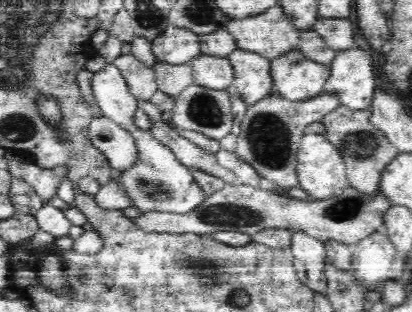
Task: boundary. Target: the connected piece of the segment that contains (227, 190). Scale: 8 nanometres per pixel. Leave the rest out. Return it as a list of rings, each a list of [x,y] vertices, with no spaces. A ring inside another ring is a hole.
[[[235,183],[225,184],[219,191],[207,195],[203,203],[187,213],[141,213],[131,221],[149,234],[193,233],[208,236],[213,231],[233,229],[251,237],[264,229],[285,229],[291,233],[301,232],[324,244],[337,242],[350,246],[366,239],[373,232],[384,231],[385,215],[391,206],[391,200],[382,193],[363,195],[349,185],[329,199],[313,200],[281,195],[276,188],[265,189]]]

